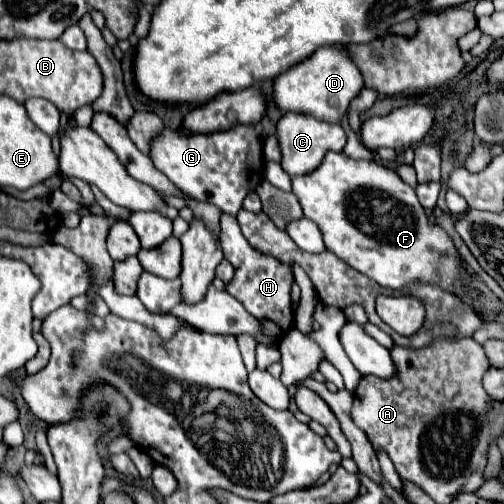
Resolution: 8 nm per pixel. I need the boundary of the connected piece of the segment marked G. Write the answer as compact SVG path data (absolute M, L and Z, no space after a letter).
M236 124L224 132L212 134L180 134L174 128L164 128L152 138L150 152L154 166L170 178L184 194L218 206L222 212L236 216L242 200L258 186L264 172L264 152L258 126Z

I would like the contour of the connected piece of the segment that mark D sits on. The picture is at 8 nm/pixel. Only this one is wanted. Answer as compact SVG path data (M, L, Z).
M342 44L318 48L308 60L294 64L284 76L278 76L274 82L274 100L284 112L304 112L312 114L318 120L338 122L346 112L350 102L364 88L364 80L354 60L348 56Z

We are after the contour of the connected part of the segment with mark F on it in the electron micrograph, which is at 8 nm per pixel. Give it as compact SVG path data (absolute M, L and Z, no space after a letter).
M328 152L320 166L304 176L292 176L292 192L298 196L304 216L310 218L322 232L326 248L330 248L338 258L356 268L358 272L370 276L382 286L400 290L412 280L432 282L450 294L458 294L468 278L456 264L460 260L450 236L440 226L428 226L424 208L420 206L412 186L400 180L400 176L372 160L354 160L344 152Z

